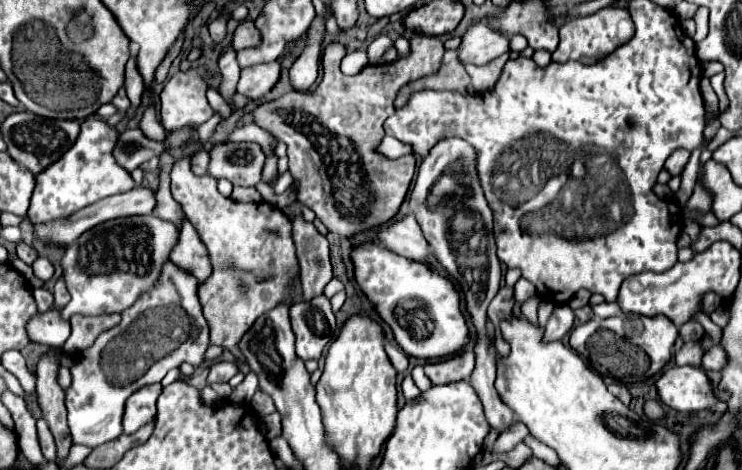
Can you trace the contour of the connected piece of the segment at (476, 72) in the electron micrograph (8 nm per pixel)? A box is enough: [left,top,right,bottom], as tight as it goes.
[465,54,509,92]

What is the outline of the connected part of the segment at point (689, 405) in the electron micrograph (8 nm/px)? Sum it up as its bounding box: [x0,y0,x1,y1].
[657,366,725,412]

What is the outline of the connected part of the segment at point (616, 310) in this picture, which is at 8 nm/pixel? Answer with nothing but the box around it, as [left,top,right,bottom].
[593,302,621,318]

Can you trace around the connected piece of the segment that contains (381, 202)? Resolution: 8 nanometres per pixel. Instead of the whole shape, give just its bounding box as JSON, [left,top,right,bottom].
[253,36,443,236]

